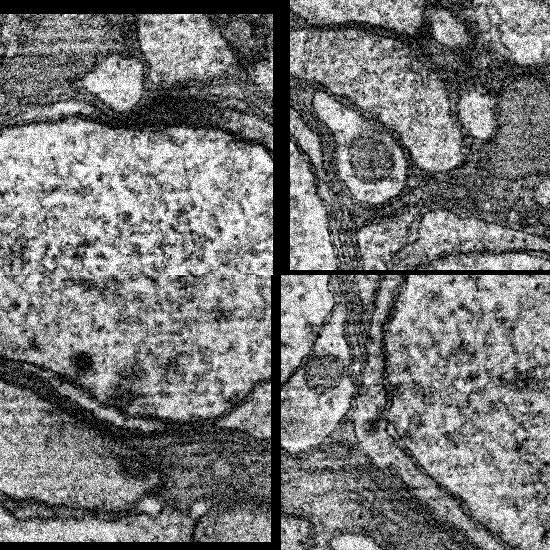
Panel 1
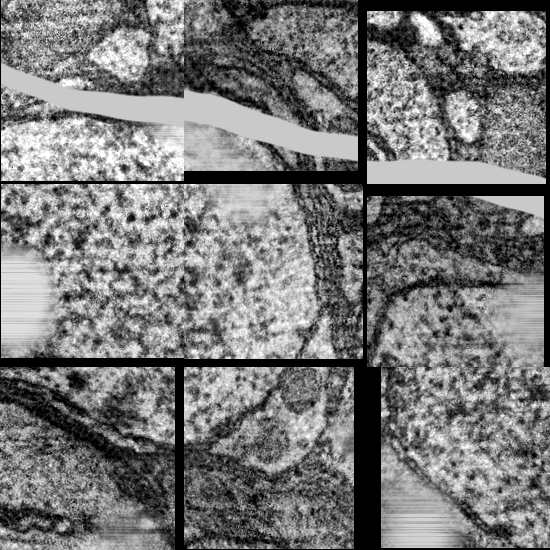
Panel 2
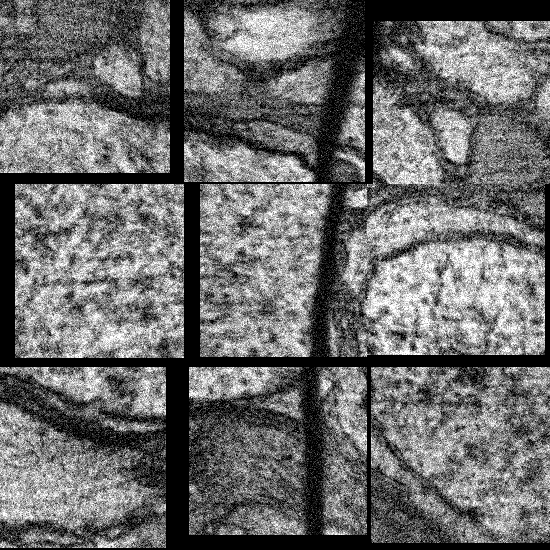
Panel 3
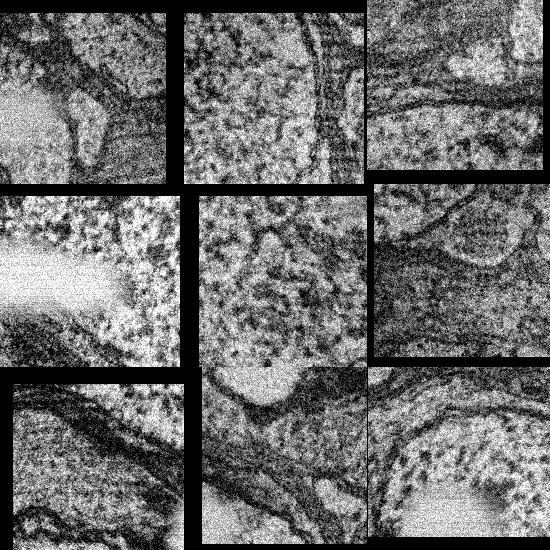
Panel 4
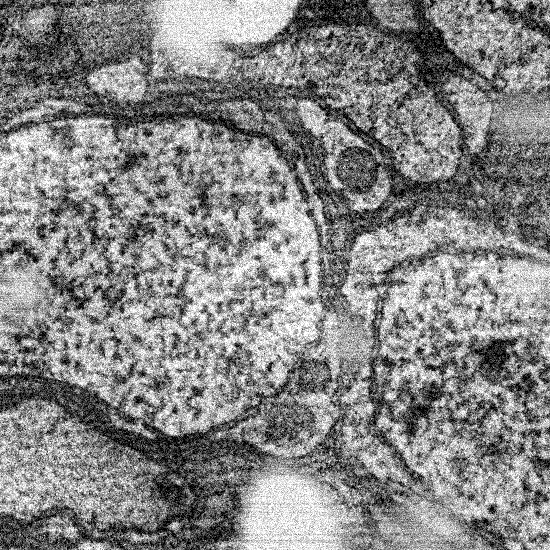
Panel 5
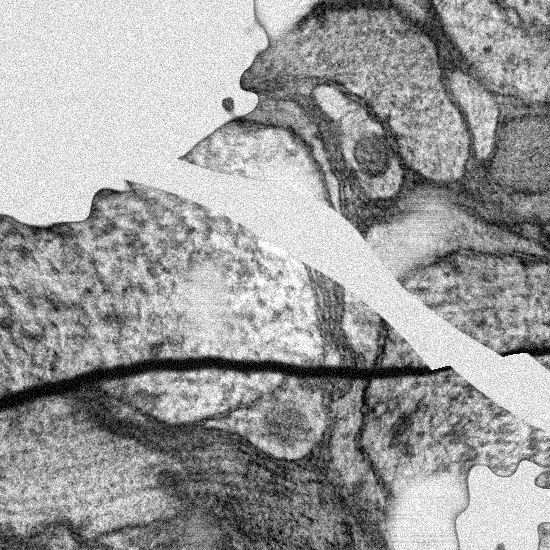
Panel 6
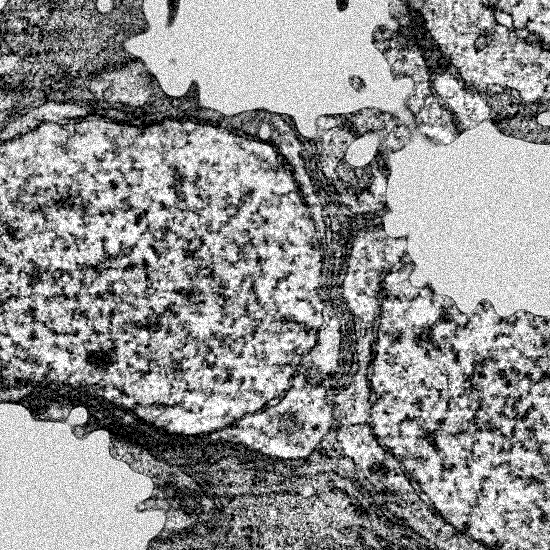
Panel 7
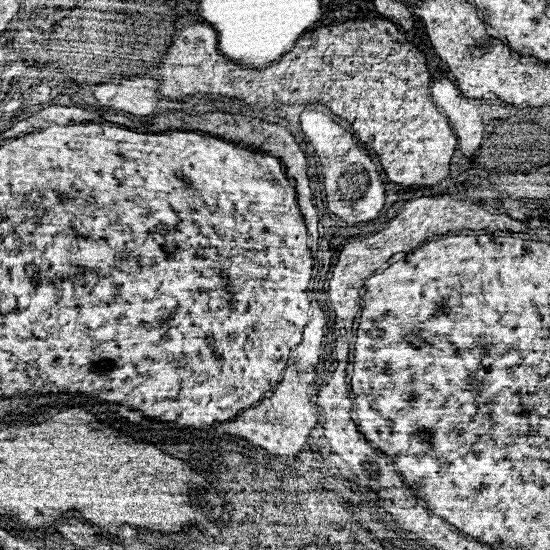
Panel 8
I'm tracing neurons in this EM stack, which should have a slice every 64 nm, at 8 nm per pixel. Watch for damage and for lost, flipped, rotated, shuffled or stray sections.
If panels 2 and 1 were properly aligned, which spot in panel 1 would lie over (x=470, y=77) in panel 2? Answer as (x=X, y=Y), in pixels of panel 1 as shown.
(x=486, y=72)

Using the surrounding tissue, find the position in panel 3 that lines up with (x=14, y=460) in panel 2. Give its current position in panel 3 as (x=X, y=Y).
(x=12, y=471)

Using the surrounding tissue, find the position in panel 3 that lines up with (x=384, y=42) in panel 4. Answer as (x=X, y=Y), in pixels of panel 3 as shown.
(x=37, y=35)

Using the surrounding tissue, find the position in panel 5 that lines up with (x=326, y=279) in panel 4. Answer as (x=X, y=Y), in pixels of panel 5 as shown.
(x=131, y=268)

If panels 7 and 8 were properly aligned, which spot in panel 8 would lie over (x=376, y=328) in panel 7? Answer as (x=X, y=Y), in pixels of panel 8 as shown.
(x=355, y=327)

